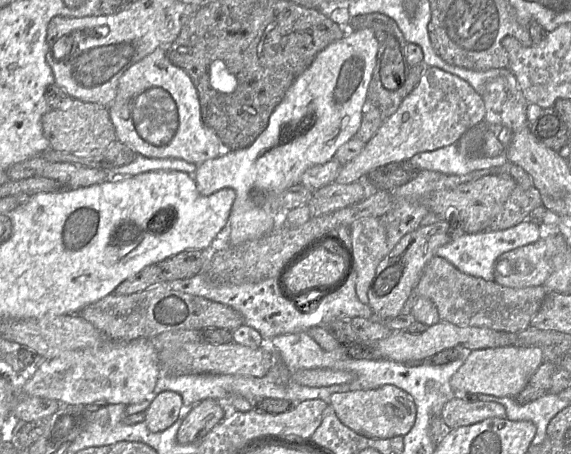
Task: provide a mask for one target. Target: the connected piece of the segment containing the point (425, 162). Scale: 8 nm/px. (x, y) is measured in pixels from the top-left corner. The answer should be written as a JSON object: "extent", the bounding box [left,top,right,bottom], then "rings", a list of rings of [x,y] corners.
{"extent":[410,144,509,176],"rings":[[[456,144],[418,153],[410,161],[420,170],[458,176],[479,170],[501,171],[505,169],[506,171],[507,163],[509,163],[504,153],[497,157],[464,157]]]}

